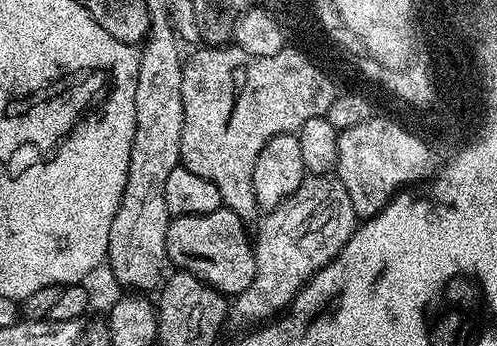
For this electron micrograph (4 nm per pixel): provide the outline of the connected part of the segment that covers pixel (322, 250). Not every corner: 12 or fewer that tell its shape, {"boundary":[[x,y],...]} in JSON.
{"boundary":[[307,174],[265,212],[231,324],[260,325],[353,237],[337,174]]}

